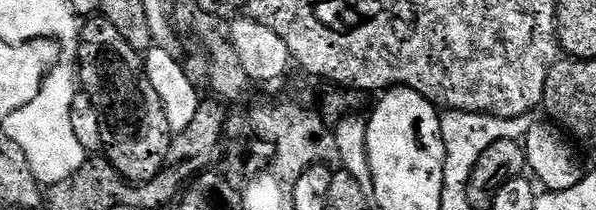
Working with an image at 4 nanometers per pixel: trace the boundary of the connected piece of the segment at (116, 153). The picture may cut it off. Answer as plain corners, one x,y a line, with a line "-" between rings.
92,16
78,30
80,66
78,82
83,93
92,97
102,124
103,157
128,182
139,184
154,180
166,164
174,131
166,120
166,108
146,76
141,51
130,48
118,28
102,16

